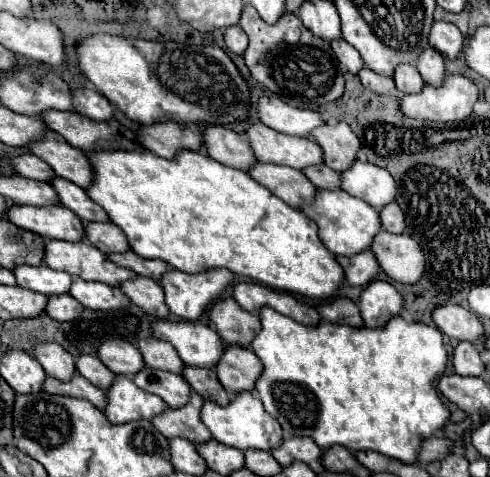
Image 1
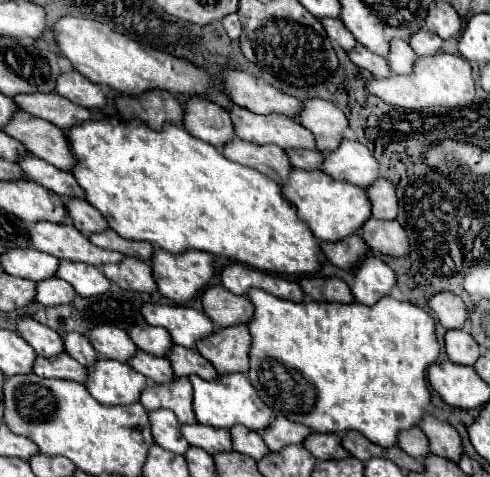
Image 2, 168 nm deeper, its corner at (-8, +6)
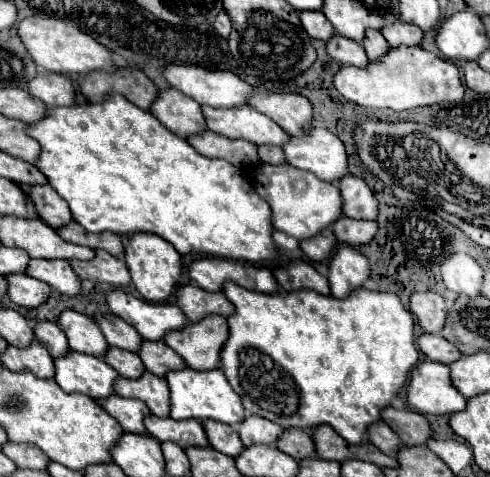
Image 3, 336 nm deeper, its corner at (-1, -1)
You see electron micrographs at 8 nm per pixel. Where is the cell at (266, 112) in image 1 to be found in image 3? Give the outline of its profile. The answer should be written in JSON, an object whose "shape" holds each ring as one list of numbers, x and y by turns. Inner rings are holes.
{"shape":[[171,64,163,68,163,78,177,90,181,90,185,96,191,96,199,104,209,104,217,108,235,108,247,104,251,96,251,84,241,80,229,70,209,70,195,64]]}

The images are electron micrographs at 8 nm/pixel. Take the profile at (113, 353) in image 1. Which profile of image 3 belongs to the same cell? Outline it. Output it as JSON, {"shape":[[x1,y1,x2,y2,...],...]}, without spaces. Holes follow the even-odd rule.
{"shape":[[65,310,61,312,61,318,57,322,65,332,71,350,93,356,103,356,103,352,107,350,109,344,103,338,97,324,93,322,93,318,75,310]]}

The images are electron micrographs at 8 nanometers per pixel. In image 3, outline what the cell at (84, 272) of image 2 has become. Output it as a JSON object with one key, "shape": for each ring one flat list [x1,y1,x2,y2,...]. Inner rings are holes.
{"shape":[[29,260,29,268,25,270,31,278,37,278,61,294,75,296,81,290,81,282,77,274,71,270,69,262,65,260]]}

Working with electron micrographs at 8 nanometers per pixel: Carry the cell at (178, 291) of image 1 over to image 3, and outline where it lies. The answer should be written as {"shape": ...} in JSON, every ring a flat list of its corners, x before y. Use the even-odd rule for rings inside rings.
{"shape":[[141,234,141,236,121,236,121,238,123,238,123,260,129,268,137,292,149,302,165,302,169,294,175,290,181,276,181,256,177,254,177,250,159,236]]}

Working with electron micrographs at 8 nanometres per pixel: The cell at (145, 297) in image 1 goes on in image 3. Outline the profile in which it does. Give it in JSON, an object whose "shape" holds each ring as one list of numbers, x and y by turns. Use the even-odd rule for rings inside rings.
{"shape":[[95,250,95,258,89,262,69,260,69,264,81,280,107,282,111,286,127,286,131,282,125,262,117,256,111,256,105,250]]}

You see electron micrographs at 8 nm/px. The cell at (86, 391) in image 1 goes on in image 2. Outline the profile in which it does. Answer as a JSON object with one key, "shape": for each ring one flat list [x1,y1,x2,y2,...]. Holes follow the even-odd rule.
{"shape":[[62,353,56,359,36,357,34,373,40,377,46,377,46,379,68,379,68,381,84,383,84,373,88,373,88,369,84,365,76,363,68,353]]}

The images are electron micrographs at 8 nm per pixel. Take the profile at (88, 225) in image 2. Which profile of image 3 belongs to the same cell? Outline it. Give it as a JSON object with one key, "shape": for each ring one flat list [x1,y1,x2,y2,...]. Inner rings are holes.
{"shape":[[49,184,31,186,27,196,37,208,37,216,43,218,43,222,49,224,51,228,59,228,71,222,69,206,65,204,65,200,61,200,61,196,57,196,57,192]]}

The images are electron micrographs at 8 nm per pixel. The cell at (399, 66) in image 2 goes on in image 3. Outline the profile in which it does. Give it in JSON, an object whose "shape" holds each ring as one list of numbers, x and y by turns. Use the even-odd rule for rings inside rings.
{"shape":[[369,30,365,34,363,48,365,48,369,60,377,60,379,56,383,56,389,50,389,44,385,44,385,38,383,38,383,34,379,30]]}

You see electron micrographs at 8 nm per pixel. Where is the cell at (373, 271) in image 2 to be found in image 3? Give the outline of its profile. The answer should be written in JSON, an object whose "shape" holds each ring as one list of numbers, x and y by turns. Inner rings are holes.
{"shape":[[339,244,329,258,329,288,335,298,347,296,351,290,361,288,369,278,369,262,353,246]]}

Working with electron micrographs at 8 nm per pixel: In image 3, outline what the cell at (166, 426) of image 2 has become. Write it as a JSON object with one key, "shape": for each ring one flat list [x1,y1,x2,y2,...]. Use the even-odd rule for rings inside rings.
{"shape":[[115,394,115,396,109,396,109,400,105,400,105,404,99,404,99,406,103,406,103,410,105,410,107,414,111,414,113,418,117,418,119,424,121,424,121,428,123,428,125,432,147,434,147,432,145,432,145,426,143,426,143,418,149,416,151,412,149,412,149,408,147,408,145,402,141,402,141,400,129,400,129,398,121,398,121,396]]}

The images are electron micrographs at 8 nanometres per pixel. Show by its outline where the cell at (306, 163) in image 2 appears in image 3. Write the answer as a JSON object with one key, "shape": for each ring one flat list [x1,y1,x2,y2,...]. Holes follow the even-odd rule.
{"shape":[[261,144,261,146,257,146,257,154,259,154,261,162,267,162,267,164,285,164,285,154,283,154,281,146]]}

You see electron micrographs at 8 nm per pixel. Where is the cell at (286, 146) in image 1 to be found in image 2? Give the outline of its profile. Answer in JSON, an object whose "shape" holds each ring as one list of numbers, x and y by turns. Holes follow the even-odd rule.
{"shape":[[232,107,230,111,236,135,244,141,256,145,274,143,282,149,316,149,316,141,308,129,298,121,284,115,256,115,242,107]]}

